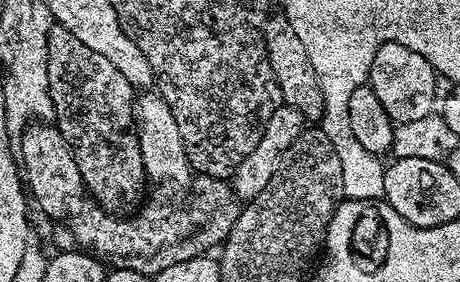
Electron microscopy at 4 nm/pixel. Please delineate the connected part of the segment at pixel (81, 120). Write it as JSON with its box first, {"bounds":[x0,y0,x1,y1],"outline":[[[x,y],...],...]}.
{"bounds":[46,24,146,215],"outline":[[[53,24],[48,33],[46,44],[48,53],[48,79],[50,80],[50,100],[54,125],[62,132],[66,144],[70,144],[70,152],[74,152],[74,164],[78,164],[78,172],[84,181],[85,191],[96,205],[115,215],[132,212],[141,205],[140,193],[144,190],[146,175],[142,164],[142,152],[136,135],[136,108],[134,105],[134,88],[106,56],[86,48],[78,36],[66,32],[66,28]]]}

